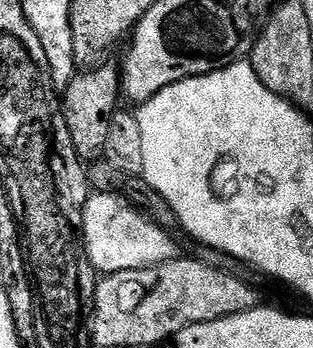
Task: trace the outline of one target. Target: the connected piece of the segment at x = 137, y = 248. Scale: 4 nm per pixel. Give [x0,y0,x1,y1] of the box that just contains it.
[84,190,177,274]

